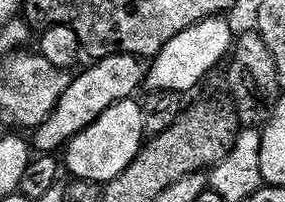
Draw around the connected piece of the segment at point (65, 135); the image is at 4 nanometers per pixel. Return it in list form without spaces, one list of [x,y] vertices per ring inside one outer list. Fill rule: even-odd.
[[[112,55],[96,60],[92,65],[94,67],[87,68],[78,79],[72,80],[65,98],[61,100],[53,116],[32,132],[31,147],[34,152],[42,155],[60,152],[76,135],[83,133],[87,125],[99,121],[99,117],[103,117],[103,113],[107,113],[111,105],[119,105],[119,101],[134,98],[141,83],[143,87],[147,79],[146,64],[135,55]]]

